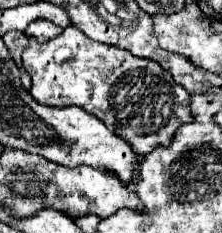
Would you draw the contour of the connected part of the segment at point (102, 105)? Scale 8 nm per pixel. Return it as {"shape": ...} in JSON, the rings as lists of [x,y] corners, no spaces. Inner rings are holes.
{"shape":[[[69,26],[59,36],[55,36],[49,42],[35,42],[29,38],[29,46],[23,50],[23,66],[31,74],[31,96],[47,106],[79,106],[85,112],[97,116],[111,132],[121,136],[125,142],[131,144],[131,148],[145,156],[151,150],[159,146],[169,146],[175,132],[187,124],[193,122],[191,114],[191,94],[173,82],[171,74],[163,70],[157,62],[151,62],[147,58],[137,58],[131,52],[119,50],[115,46],[99,44],[91,38],[87,38],[79,28]]]}

